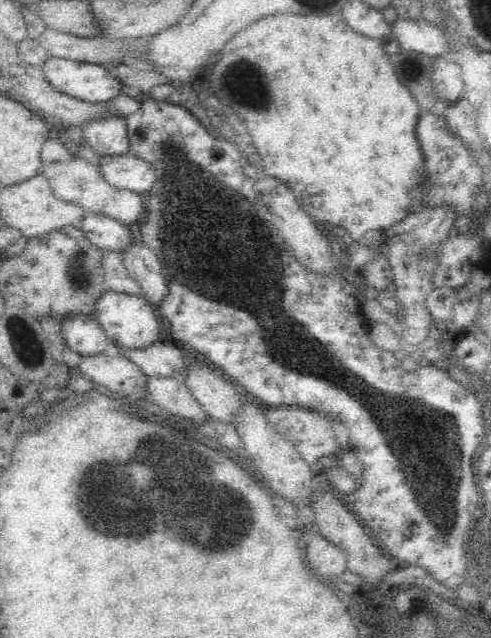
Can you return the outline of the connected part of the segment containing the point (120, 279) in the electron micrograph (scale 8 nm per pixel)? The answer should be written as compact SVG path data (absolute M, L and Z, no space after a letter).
M106 251L102 254L100 263L102 263L107 288L112 289L114 292L142 295L140 284L130 277L120 252Z

